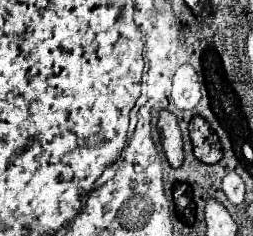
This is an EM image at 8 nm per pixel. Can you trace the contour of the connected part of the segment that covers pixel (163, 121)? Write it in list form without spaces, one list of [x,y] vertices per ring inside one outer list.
[[[162,109],[160,117],[158,117],[158,129],[160,129],[162,147],[164,147],[164,153],[170,161],[170,165],[180,167],[182,161],[184,161],[184,155],[182,155],[182,135],[180,135],[180,129],[178,129],[176,115]]]

